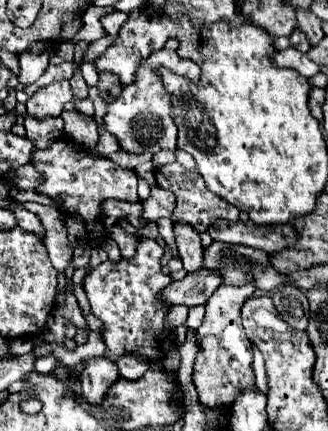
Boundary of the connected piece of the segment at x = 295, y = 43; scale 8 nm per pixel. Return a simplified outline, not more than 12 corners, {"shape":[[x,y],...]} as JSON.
{"shape":[[293,30],[289,36],[291,46],[299,52],[309,50],[305,34]]}

